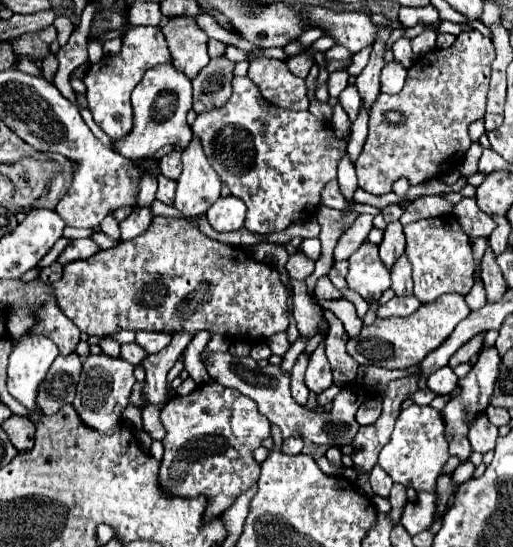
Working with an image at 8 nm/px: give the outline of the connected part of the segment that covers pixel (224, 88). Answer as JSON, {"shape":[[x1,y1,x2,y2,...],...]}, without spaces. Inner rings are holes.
{"shape":[[226,56,212,58,204,70,192,80,194,84,194,112,208,112,212,108,224,106,224,102,232,94,232,78,234,78,234,62]]}

